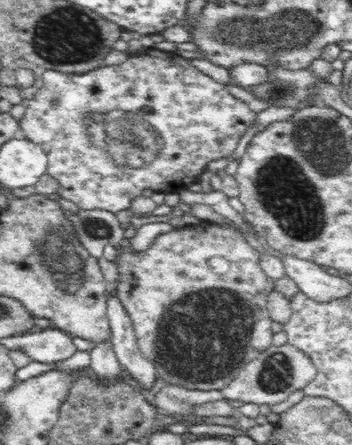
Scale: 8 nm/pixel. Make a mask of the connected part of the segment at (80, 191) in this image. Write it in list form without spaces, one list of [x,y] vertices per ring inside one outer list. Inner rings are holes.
[[[154,48],[143,49],[138,54],[129,56],[125,62],[119,65],[103,66],[87,71],[87,73],[63,73],[47,67],[43,70],[40,80],[41,87],[34,92],[31,100],[22,101],[26,112],[20,119],[20,135],[41,146],[42,150],[46,152],[48,159],[46,173],[59,182],[59,187],[55,191],[59,197],[72,201],[84,210],[99,207],[105,211],[117,213],[121,209],[130,207],[131,199],[141,196],[143,189],[165,193],[169,192],[169,189],[185,189],[183,185],[195,183],[197,177],[204,172],[203,169],[209,161],[215,161],[221,157],[231,157],[239,139],[247,131],[249,123],[255,119],[255,113],[249,109],[249,106],[245,105],[245,102],[239,101],[231,93],[228,93],[223,88],[223,84],[195,68],[189,60],[175,52],[167,53]]]

